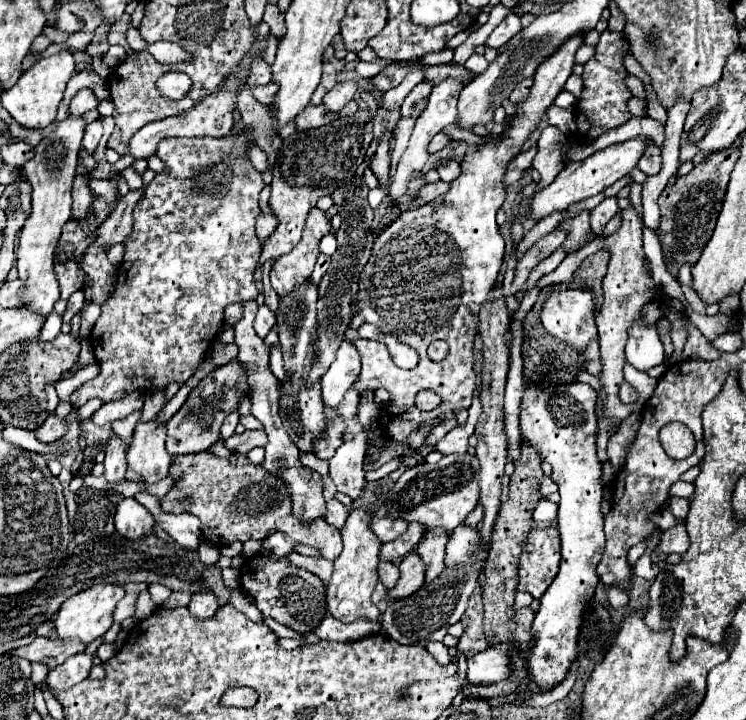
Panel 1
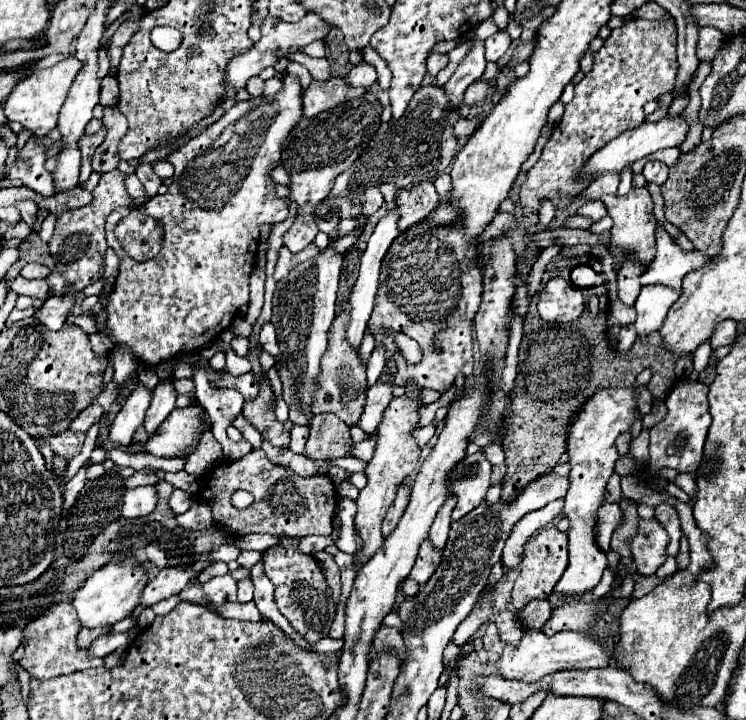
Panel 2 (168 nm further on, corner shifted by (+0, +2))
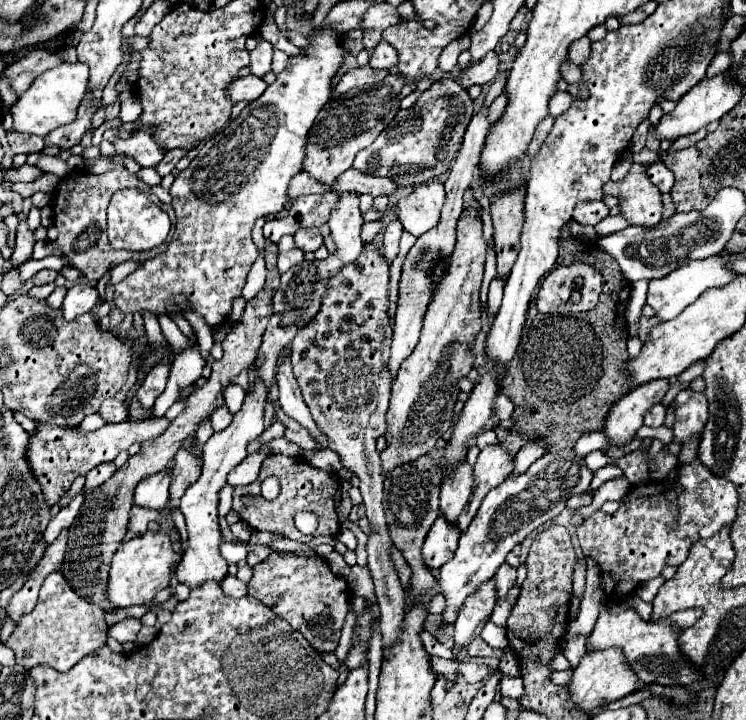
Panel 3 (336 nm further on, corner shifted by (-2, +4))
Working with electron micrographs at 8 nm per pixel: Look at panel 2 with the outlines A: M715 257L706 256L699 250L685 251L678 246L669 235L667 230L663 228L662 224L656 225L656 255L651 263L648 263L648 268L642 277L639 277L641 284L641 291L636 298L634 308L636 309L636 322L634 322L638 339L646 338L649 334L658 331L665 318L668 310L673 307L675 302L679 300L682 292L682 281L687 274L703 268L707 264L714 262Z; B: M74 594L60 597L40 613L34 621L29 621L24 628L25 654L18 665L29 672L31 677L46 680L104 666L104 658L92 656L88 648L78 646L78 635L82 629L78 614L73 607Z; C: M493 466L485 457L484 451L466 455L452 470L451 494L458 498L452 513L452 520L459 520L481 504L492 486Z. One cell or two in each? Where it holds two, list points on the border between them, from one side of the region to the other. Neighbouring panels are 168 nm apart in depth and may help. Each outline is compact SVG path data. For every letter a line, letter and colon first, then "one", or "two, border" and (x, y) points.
A: two, border (642, 287), (652, 283), (668, 285), (674, 288), (681, 287)
B: one
C: one

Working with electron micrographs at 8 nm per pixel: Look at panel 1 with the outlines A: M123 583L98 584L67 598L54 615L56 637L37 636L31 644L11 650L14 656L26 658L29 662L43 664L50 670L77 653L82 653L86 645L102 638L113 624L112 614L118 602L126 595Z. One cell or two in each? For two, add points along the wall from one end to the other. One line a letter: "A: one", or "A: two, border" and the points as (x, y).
A: two, border (56, 637), (64, 640), (77, 640), (86, 644)

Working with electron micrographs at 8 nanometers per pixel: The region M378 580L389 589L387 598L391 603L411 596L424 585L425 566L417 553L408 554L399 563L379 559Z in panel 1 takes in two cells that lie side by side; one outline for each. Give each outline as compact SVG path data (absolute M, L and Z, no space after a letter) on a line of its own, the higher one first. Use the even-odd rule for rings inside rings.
M417 553L408 554L398 563L400 576L398 583L394 588L387 592L385 600L391 600L391 603L401 598L411 596L424 585L425 566Z
M379 559L377 565L378 580L385 588L394 588L400 576L398 563L383 561Z

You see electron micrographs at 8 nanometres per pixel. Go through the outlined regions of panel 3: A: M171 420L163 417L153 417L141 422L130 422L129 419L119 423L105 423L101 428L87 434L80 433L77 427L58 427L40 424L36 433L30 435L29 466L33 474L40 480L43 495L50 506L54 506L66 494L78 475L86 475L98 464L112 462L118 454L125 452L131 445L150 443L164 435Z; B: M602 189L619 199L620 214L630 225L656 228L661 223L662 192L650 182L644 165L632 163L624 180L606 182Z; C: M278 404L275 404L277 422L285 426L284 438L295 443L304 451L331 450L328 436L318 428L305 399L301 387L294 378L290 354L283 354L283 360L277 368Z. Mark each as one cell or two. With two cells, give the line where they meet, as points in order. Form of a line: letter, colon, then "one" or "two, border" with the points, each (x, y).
A: one
B: one
C: two, border (278, 402), (279, 407), (310, 435), (318, 448)

